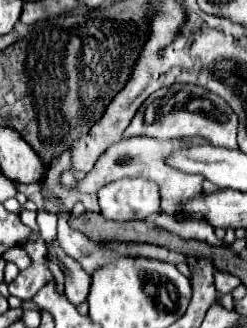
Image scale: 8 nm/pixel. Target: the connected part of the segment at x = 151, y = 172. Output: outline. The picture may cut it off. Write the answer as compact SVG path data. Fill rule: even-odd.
M195 136L195 138L179 138L179 140L155 140L155 138L123 138L121 142L109 146L101 156L99 160L95 162L93 170L79 182L79 192L87 192L87 194L93 194L93 192L99 192L105 184L109 182L115 182L115 180L121 180L121 178L147 178L147 180L153 180L159 190L161 190L161 210L169 216L175 216L179 220L185 218L185 212L179 208L181 202L187 202L191 200L193 196L201 194L203 192L203 176L189 176L173 166L169 166L165 160L167 156L171 156L175 150L181 150L181 148L189 148L189 146L201 146L201 144L211 144L207 142L205 138L201 136Z

